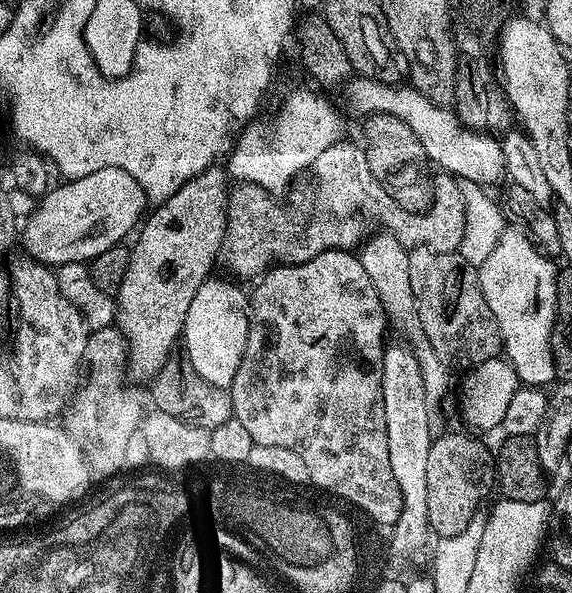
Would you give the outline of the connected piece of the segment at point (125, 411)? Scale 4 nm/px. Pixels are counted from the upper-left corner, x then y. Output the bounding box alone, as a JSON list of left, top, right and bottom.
[64,325,144,475]

